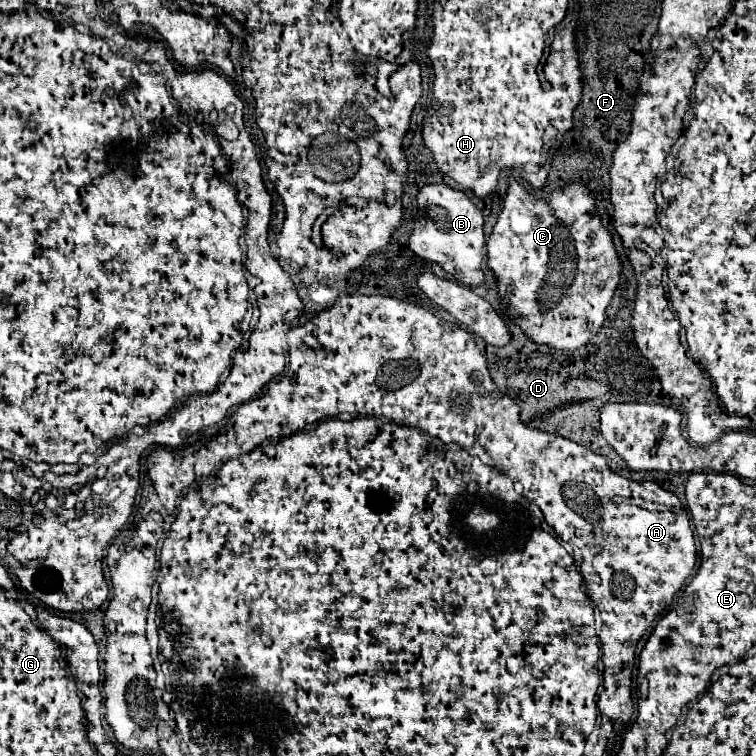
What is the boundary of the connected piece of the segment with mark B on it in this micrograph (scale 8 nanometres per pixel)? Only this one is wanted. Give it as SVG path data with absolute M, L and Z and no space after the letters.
M428 184L416 196L416 220L408 238L410 250L428 262L436 262L446 274L466 286L480 286L484 282L486 240L482 232L482 212L472 200L446 184Z

